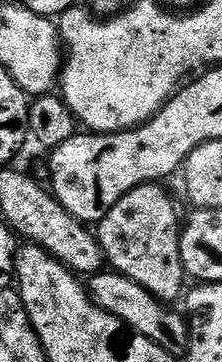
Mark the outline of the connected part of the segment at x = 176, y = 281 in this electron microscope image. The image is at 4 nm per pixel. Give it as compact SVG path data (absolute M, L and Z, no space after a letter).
M156 182L142 184L129 190L129 194L122 196L111 207L109 214L105 214L105 218L98 221L97 235L106 263L114 271L119 272L125 278L133 278L133 282L145 286L145 290L149 290L160 302L172 302L171 300L178 298L179 291L183 288L183 280L185 281L183 263L179 257L181 216L179 220L178 214L175 213L175 204L163 187L162 183Z

